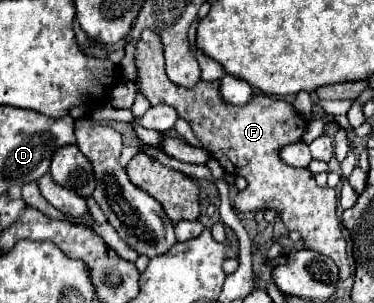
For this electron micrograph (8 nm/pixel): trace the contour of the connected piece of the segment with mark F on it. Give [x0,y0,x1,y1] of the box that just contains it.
[135,30,349,278]

